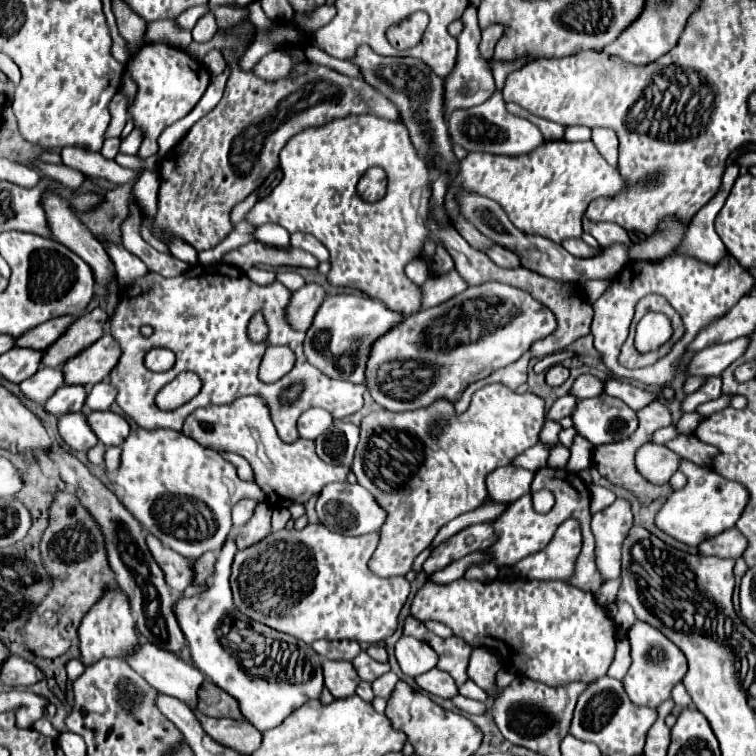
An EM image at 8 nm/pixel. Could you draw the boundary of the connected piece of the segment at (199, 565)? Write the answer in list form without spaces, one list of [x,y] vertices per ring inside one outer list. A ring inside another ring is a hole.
[[[206,552],[202,558],[196,560],[196,578],[194,578],[194,584],[204,584],[206,578],[212,576],[214,572],[214,564],[216,564],[216,554],[214,552]]]

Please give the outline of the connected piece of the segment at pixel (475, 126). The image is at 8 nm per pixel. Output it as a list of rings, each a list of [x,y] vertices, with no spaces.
[[[518,58],[514,62],[492,62],[494,66],[494,82],[496,82],[496,92],[490,96],[490,100],[486,100],[484,104],[470,108],[470,110],[456,110],[450,118],[448,118],[448,128],[450,128],[450,140],[462,148],[466,148],[468,152],[490,152],[490,154],[504,154],[504,156],[524,156],[534,152],[538,146],[542,146],[546,140],[542,136],[542,132],[528,120],[518,118],[514,114],[510,114],[506,110],[506,104],[502,100],[502,88],[504,88],[504,80],[512,70],[518,70],[520,66],[524,66],[530,58]]]

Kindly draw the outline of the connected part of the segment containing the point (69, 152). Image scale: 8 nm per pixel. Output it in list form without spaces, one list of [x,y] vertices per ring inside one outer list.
[[[62,148],[60,154],[66,166],[76,168],[90,178],[102,178],[112,184],[126,184],[126,182],[134,182],[136,178],[134,170],[122,168],[114,160],[106,160],[102,158],[102,154],[94,154],[84,148]]]

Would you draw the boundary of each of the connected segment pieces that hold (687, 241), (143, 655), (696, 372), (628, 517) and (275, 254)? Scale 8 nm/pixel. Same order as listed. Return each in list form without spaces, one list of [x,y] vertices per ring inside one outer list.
[[[734,160],[724,174],[724,184],[722,190],[716,194],[714,202],[708,202],[696,216],[694,216],[694,232],[686,232],[684,240],[674,248],[672,254],[680,254],[680,256],[690,256],[696,258],[700,262],[706,262],[710,266],[716,266],[722,256],[726,256],[726,248],[722,244],[722,240],[718,238],[716,230],[714,230],[714,218],[716,214],[722,210],[724,200],[730,194],[730,188],[734,184],[734,180],[738,178],[738,162]]]
[[[144,644],[142,648],[136,646],[136,652],[130,658],[126,658],[126,662],[130,662],[130,666],[134,666],[134,670],[138,670],[138,674],[142,674],[146,678],[146,682],[150,682],[158,692],[170,694],[170,696],[178,698],[180,702],[184,702],[190,710],[196,710],[196,704],[198,704],[196,692],[198,692],[200,684],[206,680],[206,676],[194,664],[184,660],[180,654],[174,654],[174,652],[154,646],[154,644]]]
[[[742,336],[732,342],[708,346],[694,356],[688,370],[692,376],[720,376],[732,362],[736,362],[746,352],[748,344],[750,340]]]
[[[616,500],[600,516],[592,516],[596,536],[596,564],[604,580],[620,576],[620,548],[632,526],[632,512],[626,500]]]
[[[248,242],[236,250],[224,254],[226,264],[236,264],[240,270],[248,270],[252,266],[302,266],[302,268],[318,268],[318,260],[300,250],[300,248],[274,248],[262,242]]]

